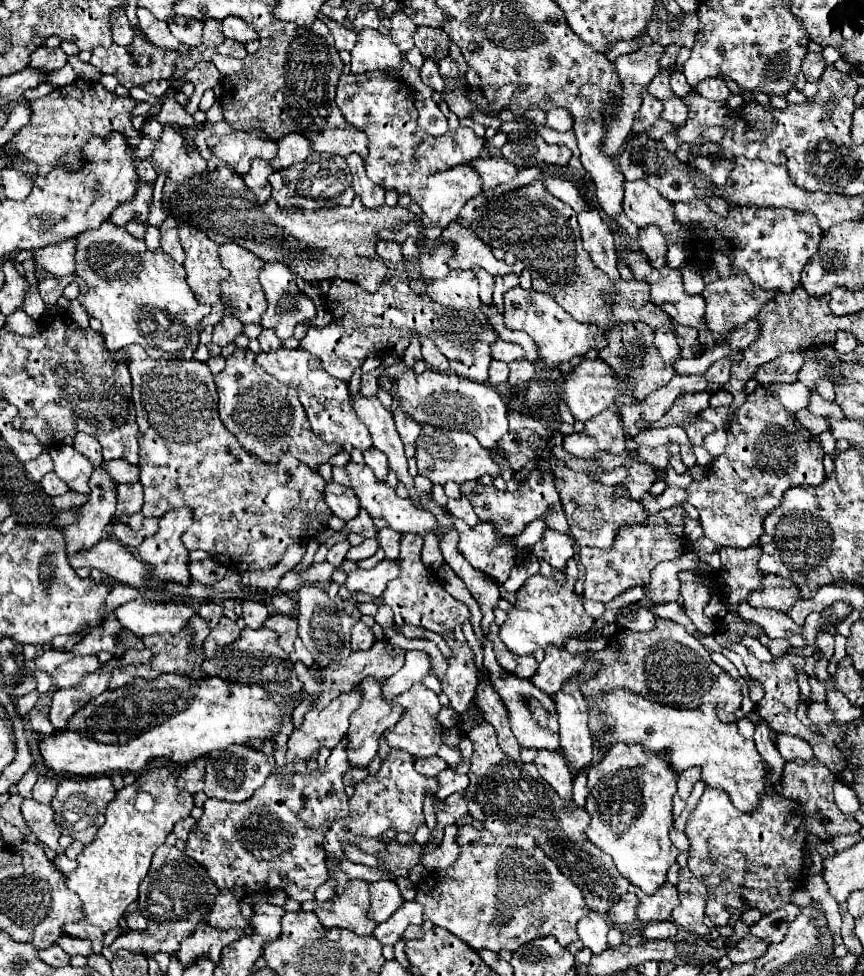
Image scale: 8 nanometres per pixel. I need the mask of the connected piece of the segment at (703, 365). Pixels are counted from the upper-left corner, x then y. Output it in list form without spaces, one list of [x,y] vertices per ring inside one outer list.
[[[727,342],[715,345],[713,348],[705,350],[699,357],[682,359],[678,358],[673,367],[677,374],[695,374],[702,375],[716,361],[726,357],[730,351]]]

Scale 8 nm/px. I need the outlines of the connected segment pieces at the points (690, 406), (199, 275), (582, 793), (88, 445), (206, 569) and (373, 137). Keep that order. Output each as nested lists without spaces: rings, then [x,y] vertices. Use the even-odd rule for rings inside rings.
[[[702,391],[702,393],[686,393],[680,395],[670,409],[657,423],[659,427],[669,425],[679,425],[685,419],[696,415],[699,411],[704,411],[710,403],[710,393]]]
[[[180,223],[178,231],[180,231],[180,239],[182,239],[182,245],[184,245],[184,251],[186,251],[186,261],[184,261],[186,281],[188,281],[190,289],[192,289],[192,293],[196,295],[196,301],[210,305],[210,313],[202,319],[200,329],[206,327],[206,325],[216,325],[226,313],[226,303],[224,303],[224,295],[220,293],[220,283],[228,277],[228,269],[224,269],[220,265],[220,255],[218,255],[220,245],[216,241],[208,239],[204,231],[192,227],[190,223]],[[188,235],[192,235],[192,237],[188,237]]]
[[[580,771],[576,777],[578,779],[574,779],[574,801],[578,803],[578,807],[584,807],[586,805],[586,781],[588,781],[588,775],[586,775],[586,771]]]
[[[78,433],[74,437],[73,447],[82,453],[94,467],[98,467],[103,462],[101,445],[94,437],[86,433]]]
[[[208,558],[206,561],[190,561],[188,567],[190,567],[190,573],[192,573],[192,579],[206,583],[206,585],[220,581],[228,571],[226,566],[212,558]]]
[[[360,73],[360,75],[340,75],[336,87],[336,103],[344,119],[364,131],[370,139],[366,173],[368,177],[386,191],[410,193],[414,185],[420,185],[424,177],[456,167],[460,163],[470,163],[478,159],[484,139],[478,137],[470,127],[458,127],[454,133],[432,137],[416,127],[416,109],[410,101],[410,93],[404,81],[388,79],[386,73]]]

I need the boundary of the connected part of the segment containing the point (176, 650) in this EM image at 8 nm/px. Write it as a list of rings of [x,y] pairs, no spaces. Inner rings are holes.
[[[190,627],[188,631],[184,631],[184,635],[152,635],[152,637],[142,637],[144,645],[148,649],[152,649],[154,657],[150,663],[144,663],[144,665],[126,665],[126,667],[118,667],[112,671],[112,677],[110,677],[110,685],[108,689],[118,689],[118,687],[126,687],[128,683],[132,683],[136,677],[144,677],[144,679],[156,679],[158,675],[162,673],[178,673],[178,675],[188,675],[188,677],[194,677],[194,679],[202,679],[204,673],[200,671],[200,665],[204,661],[204,655],[202,651],[200,653],[194,653],[190,651]]]

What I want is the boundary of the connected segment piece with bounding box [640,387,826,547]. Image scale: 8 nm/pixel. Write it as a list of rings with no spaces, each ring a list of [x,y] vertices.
[[[756,387],[756,391],[748,395],[726,431],[726,451],[708,465],[706,475],[700,481],[692,481],[688,489],[666,487],[658,497],[644,495],[640,503],[648,513],[690,503],[700,513],[704,535],[716,545],[750,547],[758,543],[762,521],[780,505],[784,491],[798,485],[820,485],[824,481],[824,451],[818,439],[802,427],[794,413],[788,413],[776,399],[766,399],[762,387]]]

